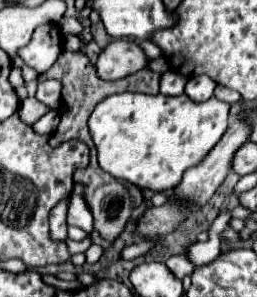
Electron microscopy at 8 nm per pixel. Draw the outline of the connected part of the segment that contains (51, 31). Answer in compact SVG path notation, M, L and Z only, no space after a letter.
M56 23L36 27L32 41L18 51L22 61L28 67L36 69L38 73L46 73L60 53L62 53L62 33Z

